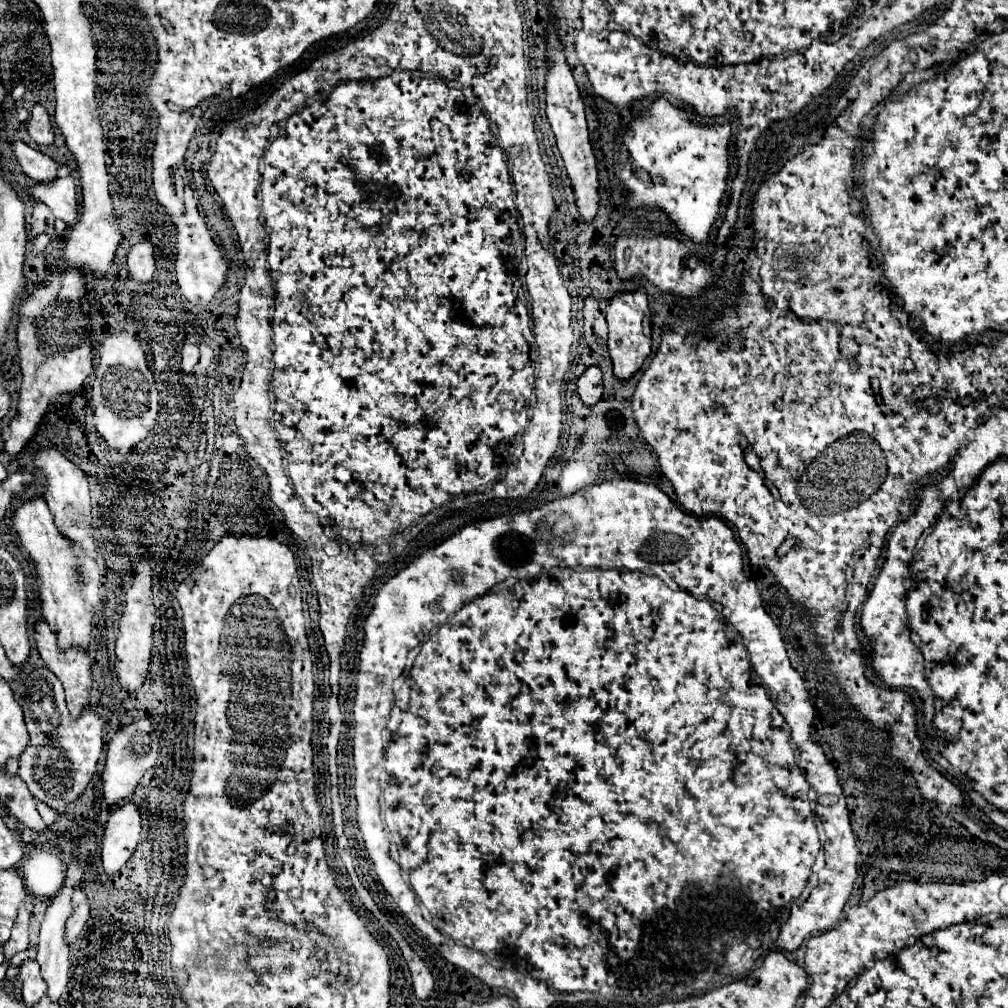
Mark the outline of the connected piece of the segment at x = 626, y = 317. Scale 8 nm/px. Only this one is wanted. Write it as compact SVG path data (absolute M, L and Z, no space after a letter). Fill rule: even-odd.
M638 289L634 293L620 293L612 299L612 303L608 305L608 353L612 359L612 367L614 367L614 375L616 379L624 379L628 381L636 371L640 371L642 363L648 359L650 355L650 337L644 335L644 317L648 317L648 299L644 289Z

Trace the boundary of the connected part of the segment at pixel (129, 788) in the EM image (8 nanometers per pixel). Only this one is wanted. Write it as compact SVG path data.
M140 719L132 725L126 725L116 731L112 741L108 743L108 759L106 759L106 769L102 775L102 785L104 785L104 801L114 807L118 799L130 799L138 781L142 775L152 767L156 753L158 753L158 735L148 719Z

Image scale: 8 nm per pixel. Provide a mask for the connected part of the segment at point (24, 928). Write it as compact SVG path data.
M22 907L18 911L18 917L16 917L16 923L12 927L12 937L8 939L8 943L4 945L4 955L6 955L6 963L10 963L10 959L20 953L20 951L26 951L30 945L28 945L28 911Z

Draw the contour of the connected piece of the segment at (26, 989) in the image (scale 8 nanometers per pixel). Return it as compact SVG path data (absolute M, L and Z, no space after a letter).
M28 959L26 963L20 965L20 973L16 981L20 983L20 989L22 989L22 1001L28 1007L36 1005L46 995L46 985L44 985L44 979L40 977L40 969L34 959Z

